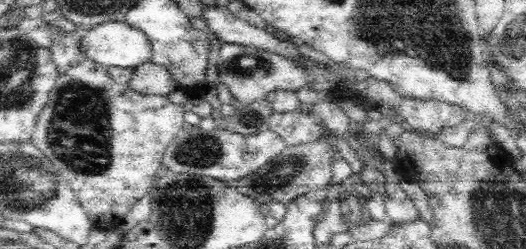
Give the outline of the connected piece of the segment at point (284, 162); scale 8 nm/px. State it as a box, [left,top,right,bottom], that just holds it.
[233,136,333,208]

